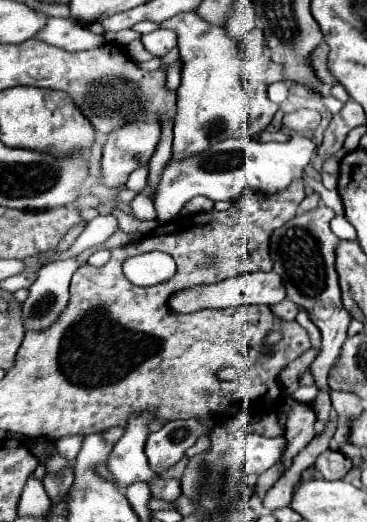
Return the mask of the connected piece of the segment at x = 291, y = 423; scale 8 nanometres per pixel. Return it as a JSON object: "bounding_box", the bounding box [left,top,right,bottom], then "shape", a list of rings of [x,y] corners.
{"bounding_box":[282,399,316,471],"shape":[[[286,399],[282,411],[288,415],[288,421],[286,421],[286,439],[288,439],[288,447],[286,447],[286,453],[284,453],[284,469],[286,471],[290,465],[292,465],[292,459],[294,455],[298,455],[308,441],[312,441],[314,437],[314,423],[316,423],[316,417],[312,415],[312,411],[308,411],[308,407],[304,407],[302,403],[296,403],[292,399]]]}

